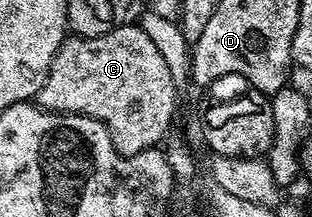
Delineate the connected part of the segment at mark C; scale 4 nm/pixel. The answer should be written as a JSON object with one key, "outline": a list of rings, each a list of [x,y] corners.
{"outline":[[[123,22],[103,36],[74,36],[63,40],[60,50],[52,58],[48,78],[36,97],[38,107],[45,108],[47,112],[87,116],[101,122],[112,138],[114,149],[121,156],[135,156],[161,145],[171,131],[170,123],[174,120],[174,76],[170,73],[171,61],[156,50],[155,43],[137,23],[130,23]]]}

